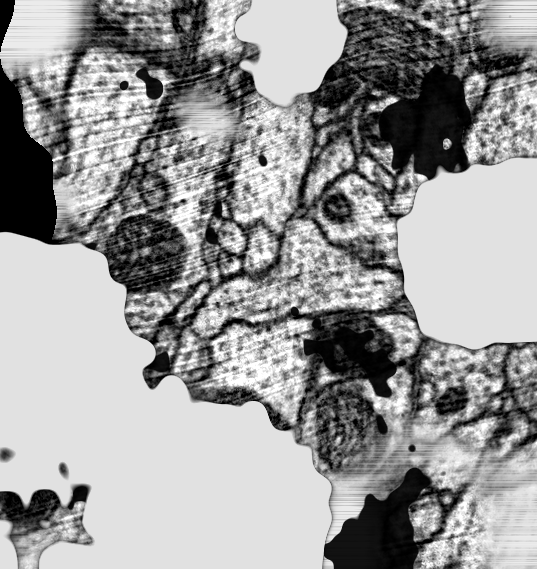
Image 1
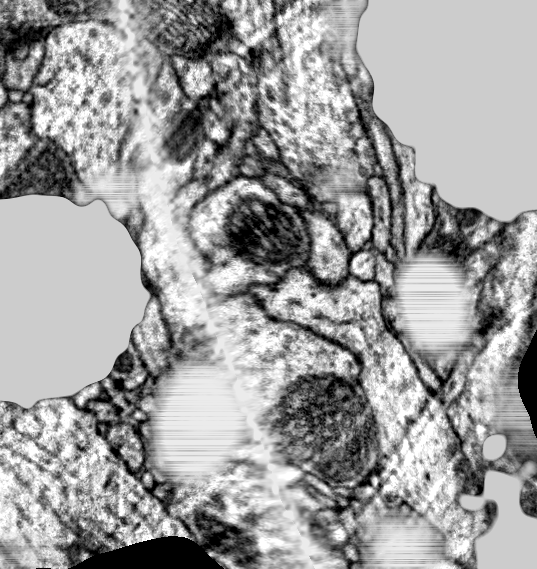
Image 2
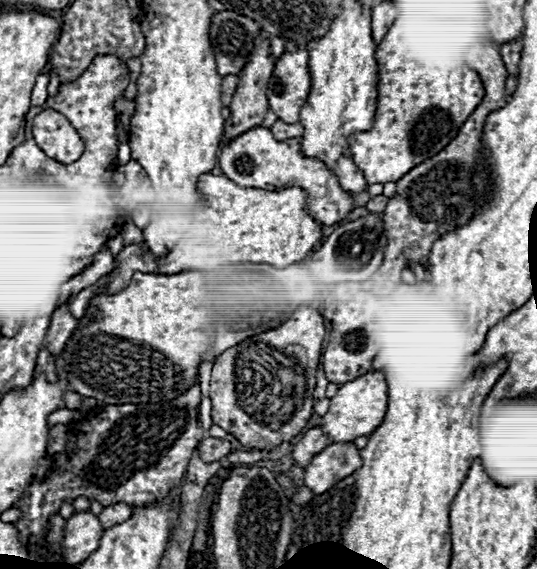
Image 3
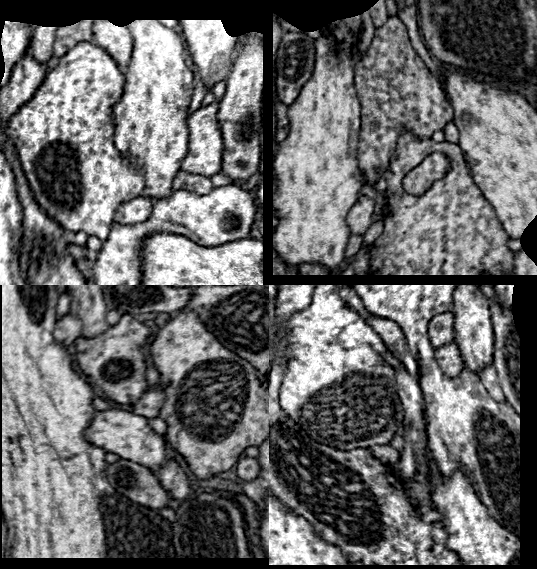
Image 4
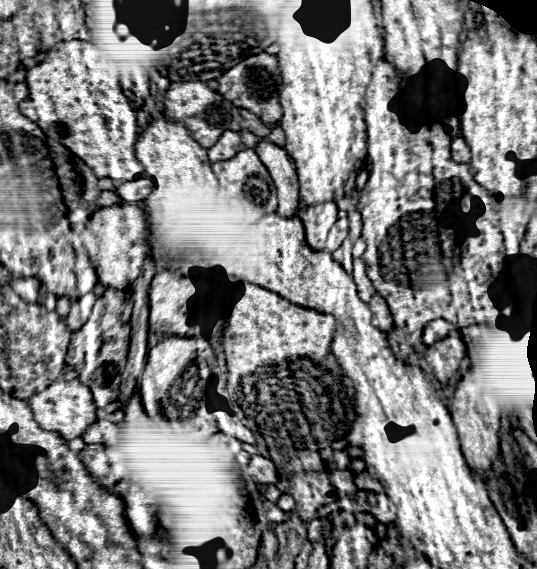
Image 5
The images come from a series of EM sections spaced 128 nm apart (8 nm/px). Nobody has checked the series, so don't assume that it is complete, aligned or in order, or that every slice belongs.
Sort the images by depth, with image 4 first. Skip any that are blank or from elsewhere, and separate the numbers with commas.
4, 3, 1, 5, 2

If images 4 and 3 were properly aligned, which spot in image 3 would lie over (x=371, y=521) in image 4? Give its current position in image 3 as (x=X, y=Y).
(x=89, y=466)

